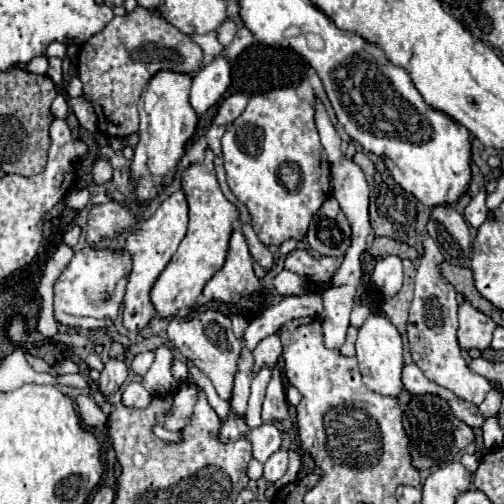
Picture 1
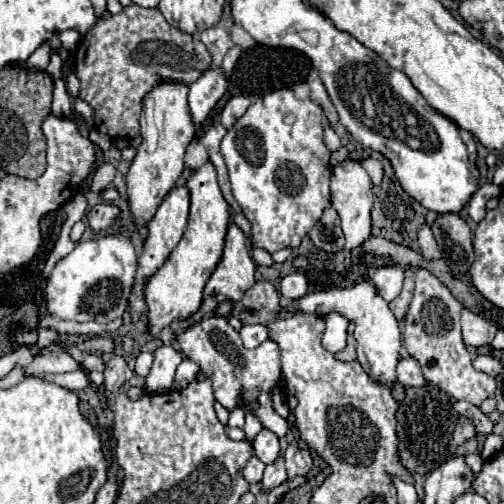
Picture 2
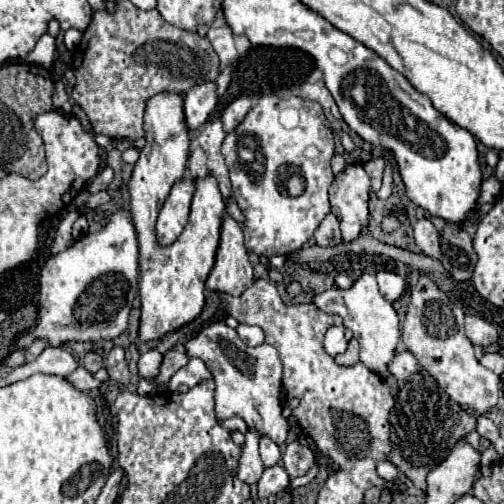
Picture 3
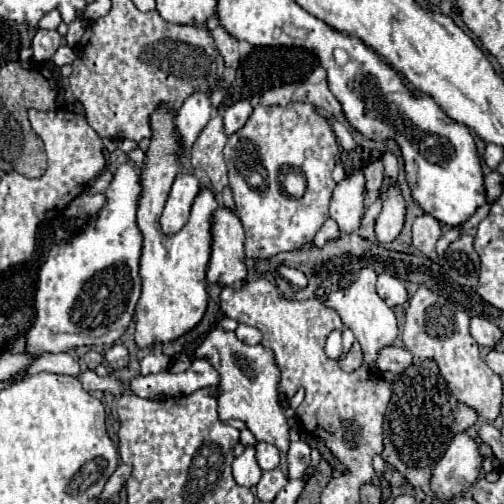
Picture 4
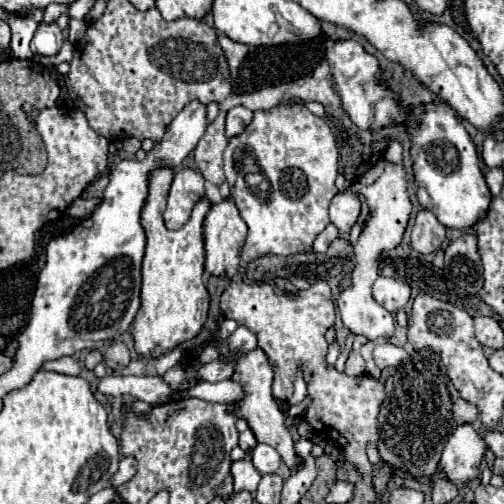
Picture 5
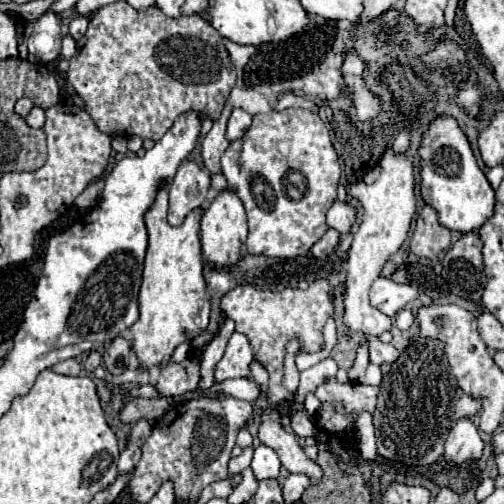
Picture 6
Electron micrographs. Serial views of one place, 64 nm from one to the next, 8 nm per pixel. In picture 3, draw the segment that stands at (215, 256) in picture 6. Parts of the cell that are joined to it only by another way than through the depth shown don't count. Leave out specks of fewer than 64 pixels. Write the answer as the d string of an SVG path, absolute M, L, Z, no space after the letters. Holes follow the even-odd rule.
M224 214L216 262L206 280L206 288L240 296L252 282L252 264L248 260L248 250L244 246L242 226L234 218Z

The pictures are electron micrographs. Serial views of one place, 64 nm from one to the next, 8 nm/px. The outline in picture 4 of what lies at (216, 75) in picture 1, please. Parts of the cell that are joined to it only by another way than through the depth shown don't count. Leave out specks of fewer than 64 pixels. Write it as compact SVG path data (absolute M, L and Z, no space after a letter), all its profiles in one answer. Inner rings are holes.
M192 94L190 98L186 98L174 120L182 152L190 150L190 146L196 142L196 136L204 130L204 124L208 124L210 116L212 106L208 94Z

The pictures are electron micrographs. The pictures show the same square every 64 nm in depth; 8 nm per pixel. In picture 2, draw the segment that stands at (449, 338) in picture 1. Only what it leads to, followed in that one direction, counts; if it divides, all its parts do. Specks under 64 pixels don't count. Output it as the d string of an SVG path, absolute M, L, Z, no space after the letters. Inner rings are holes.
M422 224L418 228L418 244L420 244L420 250L424 254L424 258L432 260L432 258L440 258L440 248L432 236L432 230L428 224ZM418 270L408 320L404 320L404 346L408 354L418 360L422 374L430 384L450 394L454 400L466 400L474 406L480 406L486 398L494 398L496 378L474 368L470 350L462 340L460 312L462 304L450 294L450 290L430 272Z

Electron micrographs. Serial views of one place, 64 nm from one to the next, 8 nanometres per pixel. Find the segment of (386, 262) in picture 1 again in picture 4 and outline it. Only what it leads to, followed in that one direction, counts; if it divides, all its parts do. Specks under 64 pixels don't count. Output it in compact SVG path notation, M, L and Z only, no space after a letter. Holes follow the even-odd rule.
M380 274L380 276L378 276L376 292L378 292L378 296L380 296L390 308L402 306L402 304L406 302L406 298L408 298L406 286L404 286L398 278L388 276L388 274Z

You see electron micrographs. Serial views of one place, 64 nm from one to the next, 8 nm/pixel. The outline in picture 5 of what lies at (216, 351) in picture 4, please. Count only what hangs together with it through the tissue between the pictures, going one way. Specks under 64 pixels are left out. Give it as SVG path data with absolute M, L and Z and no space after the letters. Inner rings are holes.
M260 348L248 352L248 354L236 364L236 372L234 372L232 380L244 384L244 388L246 388L246 398L240 400L240 402L236 402L236 416L248 420L248 424L250 424L250 428L252 428L256 440L274 446L274 448L278 450L278 454L282 456L282 462L284 462L292 472L304 468L304 462L300 460L300 456L298 456L298 452L296 452L296 448L294 448L294 440L292 440L292 436L290 436L288 428L284 426L284 414L280 412L276 400L272 398L272 388L270 388L270 386L272 386L272 368L270 368L270 362L268 362L266 354L264 354Z

